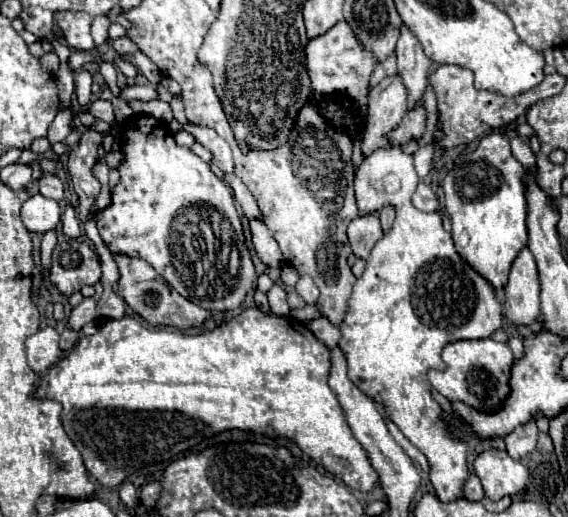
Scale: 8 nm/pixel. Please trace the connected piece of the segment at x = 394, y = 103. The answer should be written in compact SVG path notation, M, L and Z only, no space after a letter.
M388 75L384 77L378 85L374 85L374 89L370 89L368 95L368 113L366 113L366 131L362 137L362 153L370 155L372 151L380 149L380 147L388 147L388 141L384 139L384 135L392 129L398 127L398 123L402 121L402 117L408 111L408 97L406 97L406 85L402 85L402 77L396 75Z

